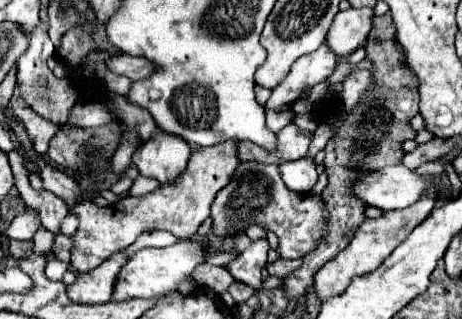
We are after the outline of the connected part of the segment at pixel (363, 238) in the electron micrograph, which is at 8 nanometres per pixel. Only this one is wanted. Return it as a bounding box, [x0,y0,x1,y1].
[314,195,434,301]

